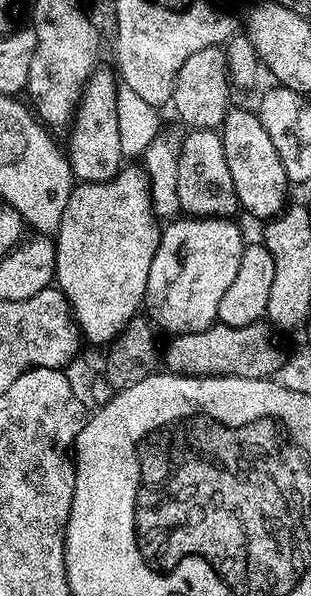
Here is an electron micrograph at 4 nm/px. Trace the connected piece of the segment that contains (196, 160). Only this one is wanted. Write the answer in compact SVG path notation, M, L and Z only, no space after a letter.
M192 129L188 136L180 139L180 156L178 157L178 205L185 216L197 219L227 219L241 210L238 197L234 193L234 179L226 166L226 153L222 149L219 134L212 129Z

